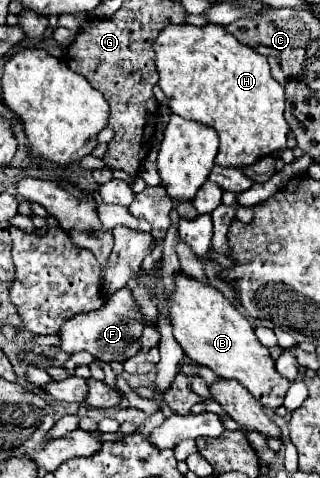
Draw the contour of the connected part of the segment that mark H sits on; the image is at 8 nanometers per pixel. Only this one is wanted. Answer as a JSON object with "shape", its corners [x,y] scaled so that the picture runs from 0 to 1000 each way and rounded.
{"shape":[[[663,48],[631,61],[606,52],[525,52],[494,73],[481,111],[481,136],[500,157],[494,178],[513,190],[538,236],[675,270],[688,287],[675,345],[756,354],[800,341],[813,328],[894,312],[906,266],[888,249],[888,182],[844,157],[844,136],[825,115],[744,90],[719,69],[700,65],[700,56]]]}

